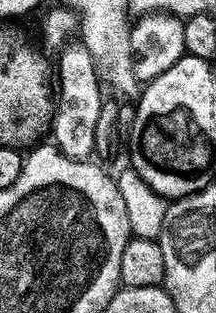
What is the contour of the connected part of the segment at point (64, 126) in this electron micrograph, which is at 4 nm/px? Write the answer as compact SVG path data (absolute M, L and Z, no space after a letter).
M69 39L58 55L60 60L56 62L57 96L50 134L62 154L85 161L94 152L97 117L100 116L104 101L104 96L100 94L102 84L98 80L91 53L81 40Z

